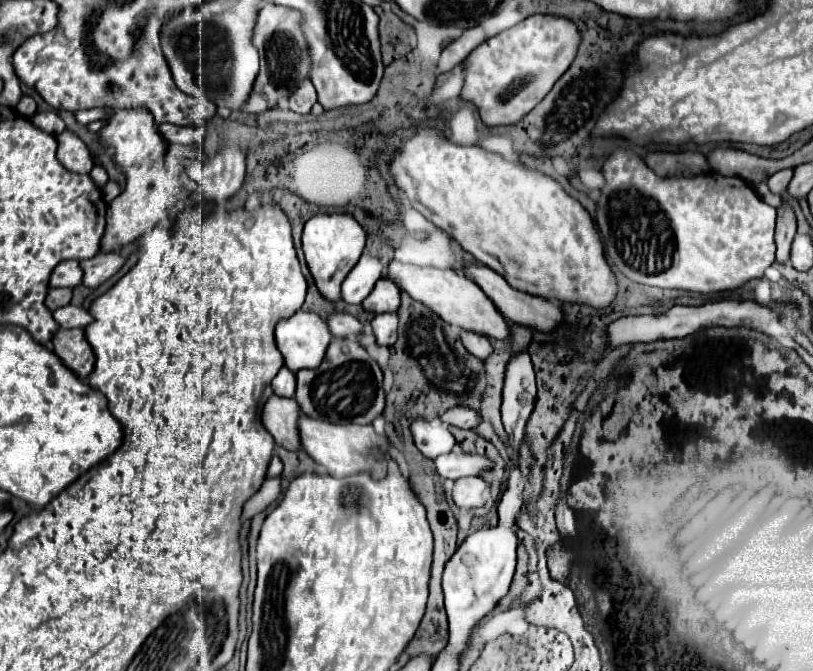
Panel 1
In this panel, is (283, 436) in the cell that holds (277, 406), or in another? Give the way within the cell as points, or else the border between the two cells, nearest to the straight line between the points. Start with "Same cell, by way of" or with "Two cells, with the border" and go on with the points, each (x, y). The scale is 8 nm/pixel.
Same cell, by way of (281, 421)

